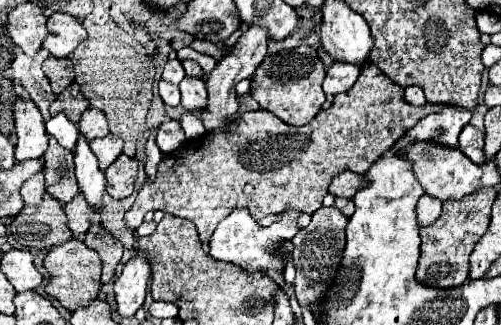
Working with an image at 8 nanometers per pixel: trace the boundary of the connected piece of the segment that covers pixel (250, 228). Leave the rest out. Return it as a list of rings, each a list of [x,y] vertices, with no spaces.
[[[235,209],[231,211],[231,215],[227,215],[215,229],[213,237],[211,237],[211,255],[215,259],[223,259],[223,261],[231,261],[235,265],[239,265],[241,269],[245,269],[247,273],[263,273],[269,275],[279,287],[283,287],[283,291],[287,293],[287,297],[295,295],[295,287],[291,283],[285,281],[283,273],[285,273],[285,261],[279,253],[279,243],[293,239],[293,235],[299,231],[297,227],[298,211],[285,211],[279,214],[279,219],[269,227],[259,225],[253,215],[249,213],[249,209]]]

